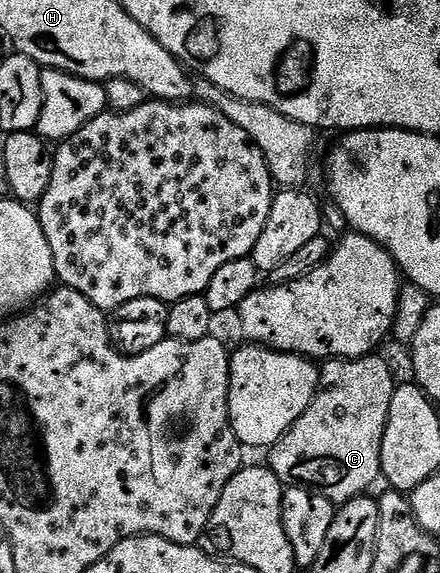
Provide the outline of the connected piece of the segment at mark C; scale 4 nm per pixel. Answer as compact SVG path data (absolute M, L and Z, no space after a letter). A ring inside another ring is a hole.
M378 354L360 356L357 360L331 358L321 365L320 387L314 401L300 414L289 432L269 449L268 467L291 488L308 488L326 496L336 506L347 504L352 498L369 493L382 474L382 443L388 422L388 406L392 406L392 394L396 379L390 368Z

